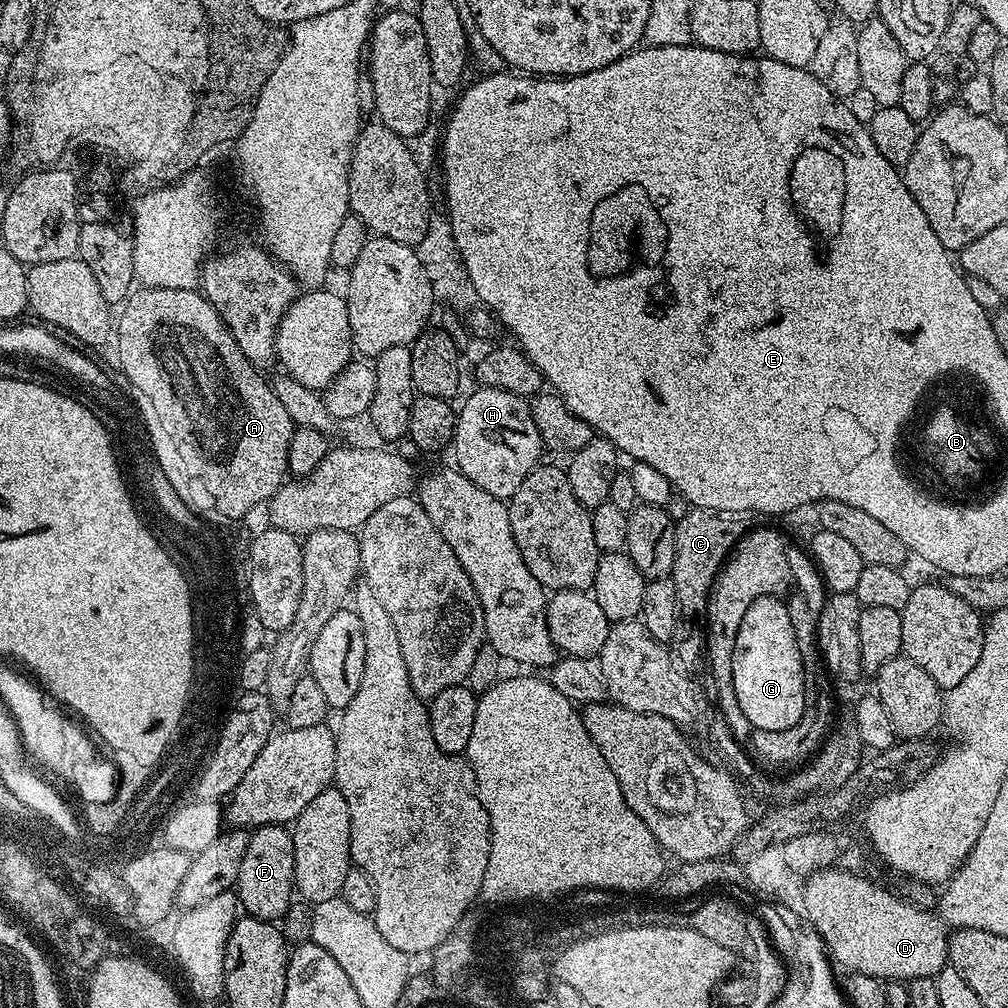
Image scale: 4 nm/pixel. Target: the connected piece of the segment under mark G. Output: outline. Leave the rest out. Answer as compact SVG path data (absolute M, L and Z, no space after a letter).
M756 594L747 601L734 638L734 650L730 653L734 694L737 695L738 706L746 714L751 727L758 731L780 731L791 727L800 719L805 706L802 658L790 622L789 605L780 600L783 599L776 594Z

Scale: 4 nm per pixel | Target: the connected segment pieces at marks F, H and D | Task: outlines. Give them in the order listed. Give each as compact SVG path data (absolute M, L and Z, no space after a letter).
M263 824L255 829L249 835L246 854L242 854L242 862L236 875L234 892L238 897L239 907L257 920L279 921L294 900L293 864L292 833L287 827Z
M480 386L476 390L477 392L472 392L465 398L460 412L458 408L454 416L450 441L452 456L456 459L454 464L474 485L500 500L507 501L528 471L541 463L542 441L532 422L529 405L521 397L498 388Z
M831 866L813 875L810 887L802 896L803 903L808 903L808 921L824 939L831 959L849 973L875 976L881 982L935 977L946 964L943 926L930 913L919 912L904 900L895 900L886 889L838 869Z

